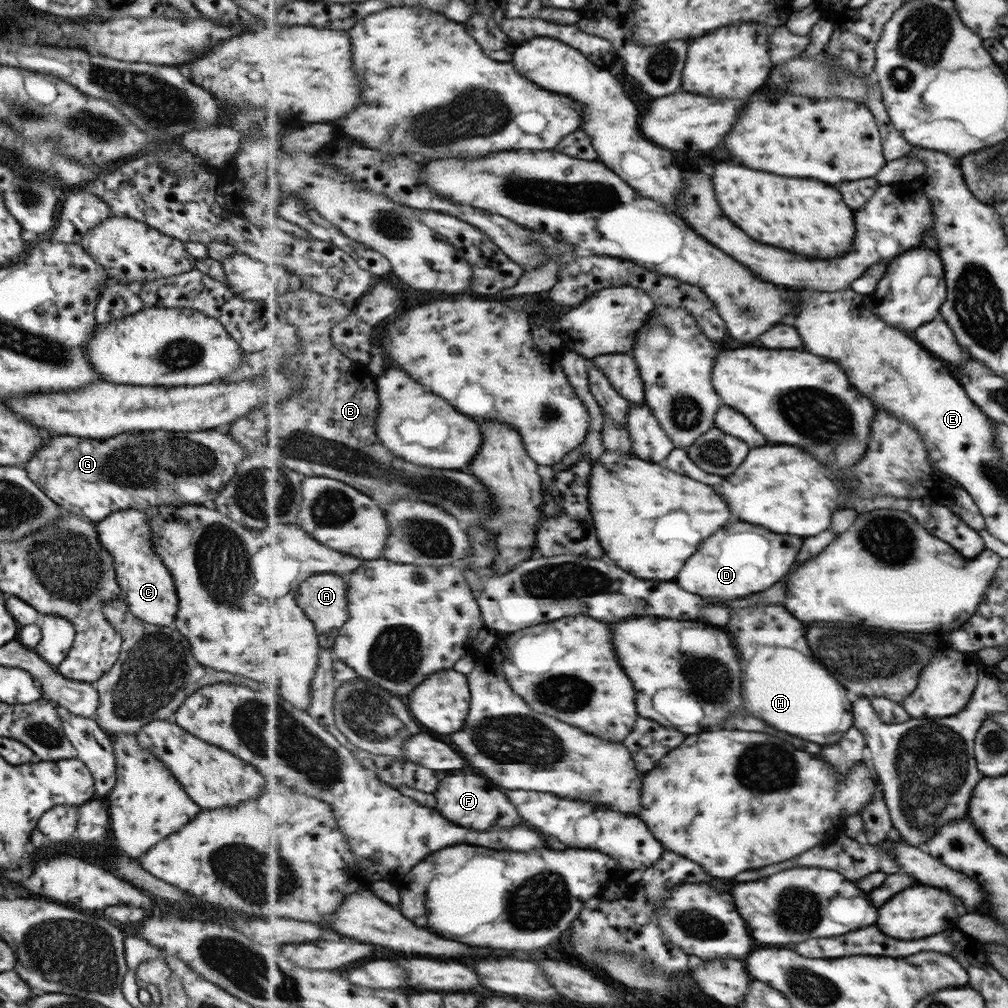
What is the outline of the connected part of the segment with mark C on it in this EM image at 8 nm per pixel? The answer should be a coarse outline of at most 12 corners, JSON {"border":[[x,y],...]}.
{"border":[[146,514],[102,518],[119,601],[139,620],[172,627],[178,598],[152,548]]}

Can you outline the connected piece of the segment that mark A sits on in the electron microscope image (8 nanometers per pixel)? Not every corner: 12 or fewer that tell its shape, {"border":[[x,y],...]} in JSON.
{"border":[[314,574],[297,593],[320,646],[350,619],[346,579]]}

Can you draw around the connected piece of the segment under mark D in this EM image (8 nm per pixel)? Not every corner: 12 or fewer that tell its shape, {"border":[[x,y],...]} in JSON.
{"border":[[735,520],[675,581],[733,602],[790,573],[803,537]]}

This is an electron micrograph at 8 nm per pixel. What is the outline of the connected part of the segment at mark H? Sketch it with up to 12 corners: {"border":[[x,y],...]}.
{"border":[[760,646],[743,670],[747,710],[826,745],[853,698],[799,650]]}

